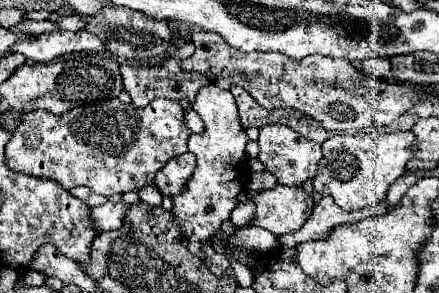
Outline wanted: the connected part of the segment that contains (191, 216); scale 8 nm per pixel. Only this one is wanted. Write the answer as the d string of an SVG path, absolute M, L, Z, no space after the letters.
M218 85L202 87L196 95L192 109L204 121L204 133L200 135L192 133L188 139L188 151L196 155L196 169L188 179L184 191L172 197L174 201L172 213L188 239L190 253L202 257L200 243L208 241L214 233L220 231L222 223L230 219L232 209L238 205L238 197L248 189L246 187L250 177L246 155L248 135L240 125L236 99L232 97L230 91L224 91Z

